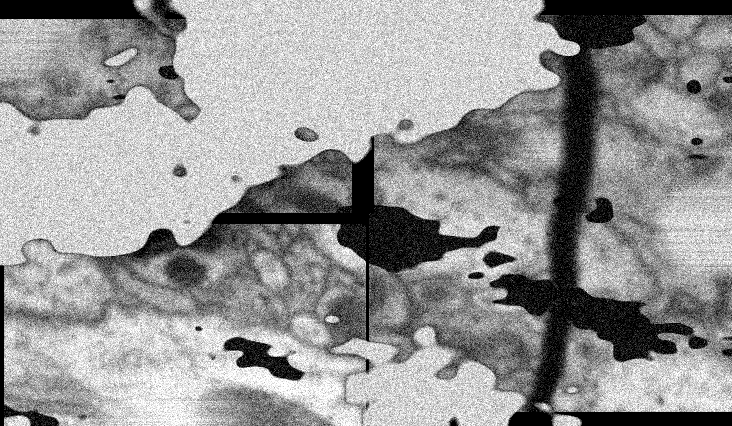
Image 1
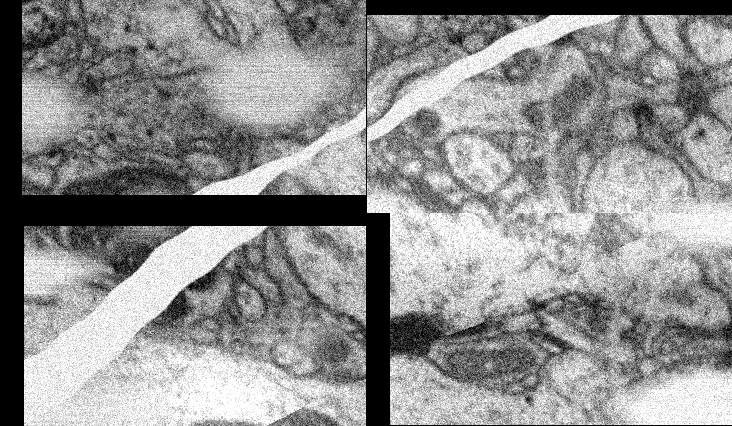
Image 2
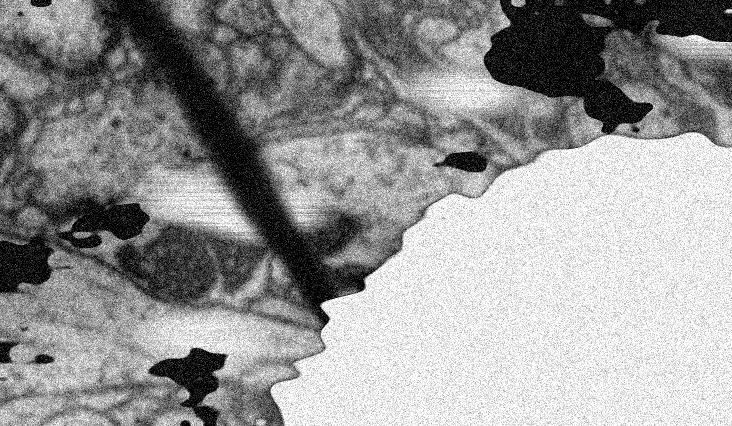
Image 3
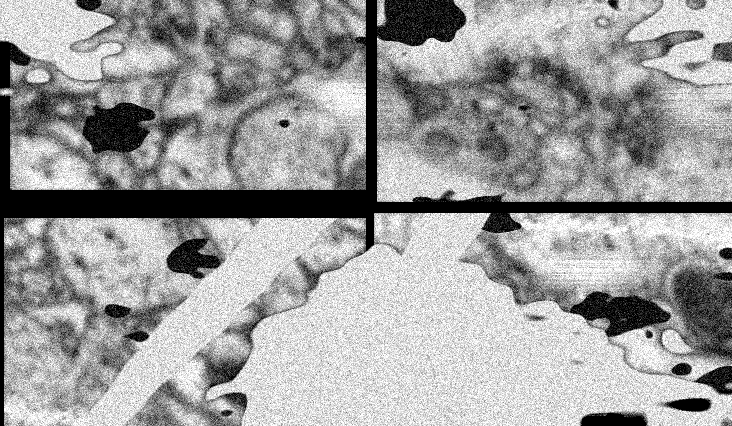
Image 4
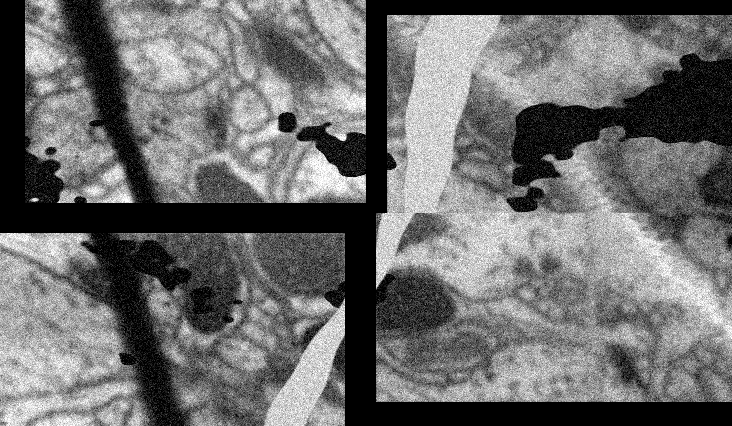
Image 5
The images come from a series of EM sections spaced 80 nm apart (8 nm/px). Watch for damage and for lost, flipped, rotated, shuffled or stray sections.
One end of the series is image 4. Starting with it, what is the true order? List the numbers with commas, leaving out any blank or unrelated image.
4, 1, 2, 3, 5

